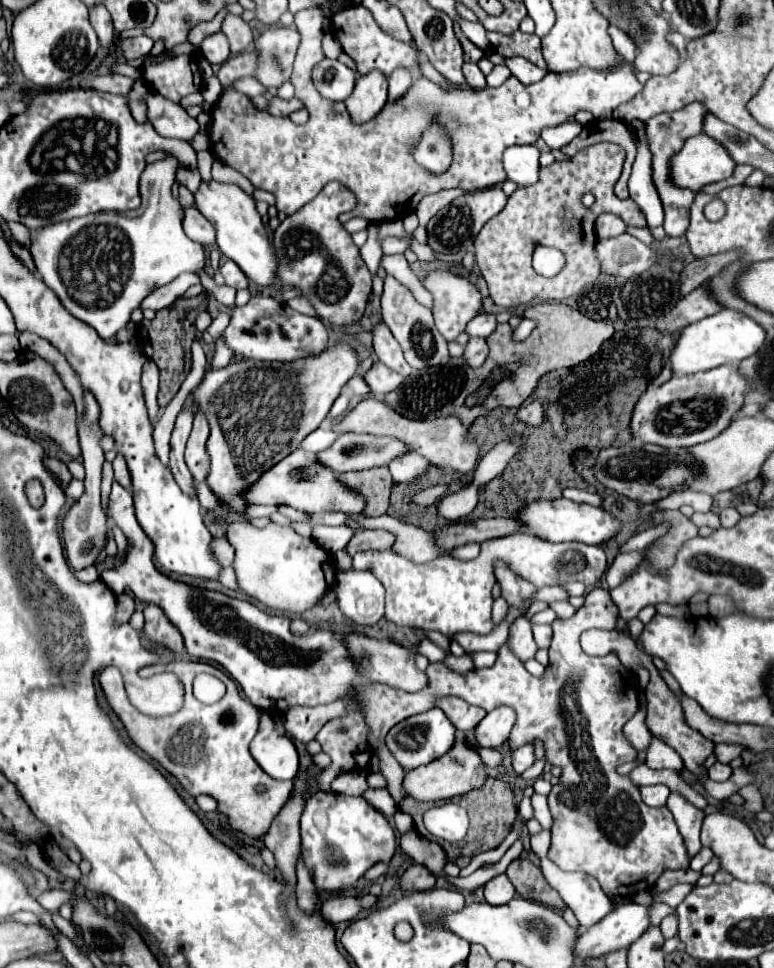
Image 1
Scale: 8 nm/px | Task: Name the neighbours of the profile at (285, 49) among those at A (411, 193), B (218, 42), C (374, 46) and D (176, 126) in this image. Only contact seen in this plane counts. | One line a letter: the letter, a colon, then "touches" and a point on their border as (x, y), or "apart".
A: touches (296, 50)
B: apart
C: apart
D: apart

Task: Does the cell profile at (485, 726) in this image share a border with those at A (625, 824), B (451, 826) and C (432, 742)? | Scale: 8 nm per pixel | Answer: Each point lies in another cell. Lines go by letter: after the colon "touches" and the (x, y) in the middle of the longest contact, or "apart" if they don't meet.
A: touches (515, 717)
B: apart
C: apart

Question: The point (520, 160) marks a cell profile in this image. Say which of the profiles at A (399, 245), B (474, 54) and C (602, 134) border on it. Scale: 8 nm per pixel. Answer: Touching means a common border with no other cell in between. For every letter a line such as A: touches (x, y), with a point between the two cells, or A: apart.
A: apart
B: apart
C: apart

